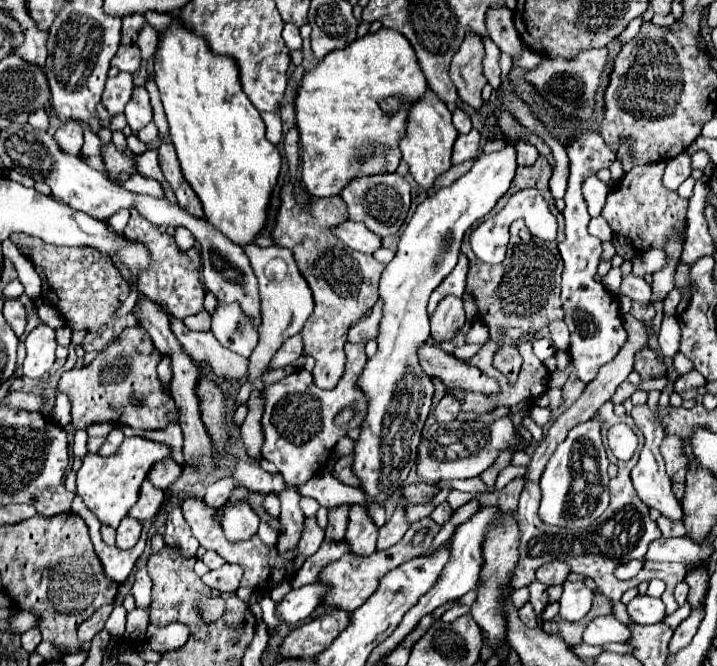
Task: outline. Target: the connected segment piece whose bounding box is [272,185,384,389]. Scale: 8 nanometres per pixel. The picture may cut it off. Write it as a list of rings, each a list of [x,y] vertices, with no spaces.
[[[292,185],[282,187],[280,199],[282,203],[278,209],[276,225],[272,229],[274,245],[286,247],[294,253],[296,265],[308,281],[308,287],[312,289],[316,303],[314,313],[308,317],[306,325],[300,331],[304,353],[316,359],[316,367],[312,371],[314,383],[320,389],[334,389],[342,377],[342,371],[346,369],[344,343],[348,327],[354,325],[364,313],[368,313],[374,307],[378,299],[378,281],[380,273],[384,271],[384,265],[378,263],[372,255],[348,249],[328,231],[326,219],[346,219],[346,205],[340,197],[324,197],[316,199],[316,203],[312,197],[310,213],[302,211],[294,203]]]

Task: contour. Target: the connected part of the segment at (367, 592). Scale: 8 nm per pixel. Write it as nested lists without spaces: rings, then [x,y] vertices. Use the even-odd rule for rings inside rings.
[[[424,517],[424,519],[416,521],[416,523],[412,523],[410,529],[406,531],[406,535],[402,537],[402,541],[396,543],[394,547],[390,547],[390,549],[374,551],[372,555],[366,555],[366,557],[364,557],[364,555],[356,555],[356,553],[348,553],[346,557],[334,561],[334,565],[328,565],[328,567],[322,569],[322,573],[320,573],[320,581],[330,583],[330,587],[332,587],[332,589],[328,591],[328,595],[324,597],[324,603],[326,603],[326,605],[334,605],[334,607],[338,607],[338,609],[346,609],[346,611],[358,609],[358,607],[366,601],[366,597],[370,597],[370,595],[378,589],[380,579],[382,579],[386,573],[390,573],[392,569],[396,569],[396,567],[402,565],[404,561],[410,561],[410,559],[414,559],[414,557],[420,557],[420,555],[428,553],[432,541],[434,541],[434,537],[436,537],[436,533],[438,533],[440,529],[442,529],[442,525],[438,525],[432,517]],[[420,527],[428,527],[430,533],[428,533],[426,541],[424,541],[420,547],[412,547],[412,537],[414,537],[414,533],[416,533]]]

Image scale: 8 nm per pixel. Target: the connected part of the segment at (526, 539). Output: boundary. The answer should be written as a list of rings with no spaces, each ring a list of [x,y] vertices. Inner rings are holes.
[[[637,432],[639,438],[639,446],[630,461],[614,461],[618,465],[618,477],[610,479],[610,505],[606,509],[606,513],[596,521],[596,527],[592,525],[590,529],[558,529],[558,527],[546,527],[540,517],[538,517],[538,501],[540,501],[540,487],[538,485],[526,485],[522,495],[520,495],[520,503],[516,509],[516,517],[518,517],[518,529],[520,529],[520,559],[514,567],[510,585],[512,589],[520,589],[520,587],[528,587],[534,581],[534,573],[540,565],[548,563],[548,561],[564,561],[570,565],[570,569],[574,573],[592,577],[596,581],[596,585],[602,589],[602,593],[608,599],[618,601],[628,589],[638,587],[642,581],[652,581],[652,579],[662,579],[666,583],[666,591],[662,595],[662,601],[666,605],[666,613],[674,613],[678,609],[678,603],[674,599],[674,587],[684,579],[686,567],[682,563],[656,563],[656,561],[646,561],[646,549],[648,543],[654,537],[660,537],[660,529],[658,525],[648,517],[648,507],[638,499],[632,481],[630,481],[630,469],[636,465],[639,459],[640,449],[644,445],[644,437],[642,433]],[[610,519],[614,519],[614,531],[612,535],[602,535],[600,527],[606,525]],[[630,559],[640,559],[644,561],[642,571],[638,573],[638,577],[634,577],[632,581],[618,581],[614,577],[614,567],[620,563],[626,563]]]

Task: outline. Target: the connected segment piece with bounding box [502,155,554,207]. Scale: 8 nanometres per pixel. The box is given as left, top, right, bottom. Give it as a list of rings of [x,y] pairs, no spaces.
[[[540,155],[536,159],[536,163],[530,165],[530,167],[518,167],[516,169],[516,177],[512,181],[512,187],[502,197],[502,203],[508,203],[508,199],[512,197],[512,193],[516,193],[520,189],[526,189],[526,187],[534,187],[534,189],[538,189],[546,197],[546,201],[552,207],[554,205],[554,197],[548,191],[548,179],[550,179],[550,175],[552,175],[552,167],[550,167],[550,163],[548,163],[548,159],[544,155]]]

